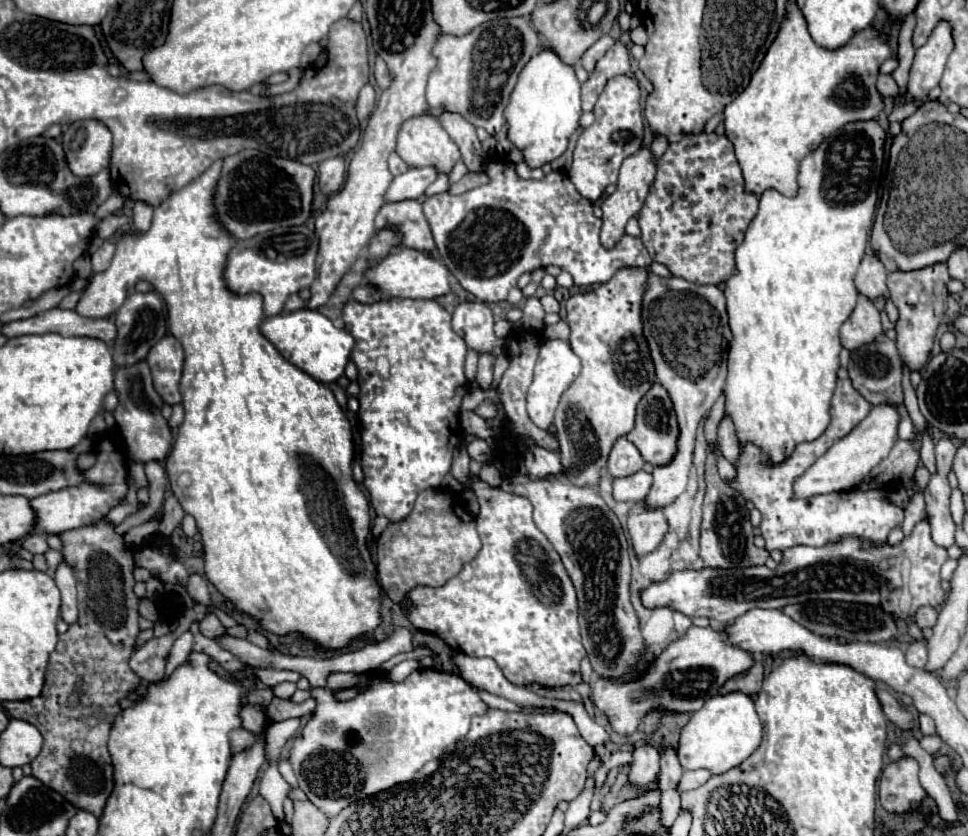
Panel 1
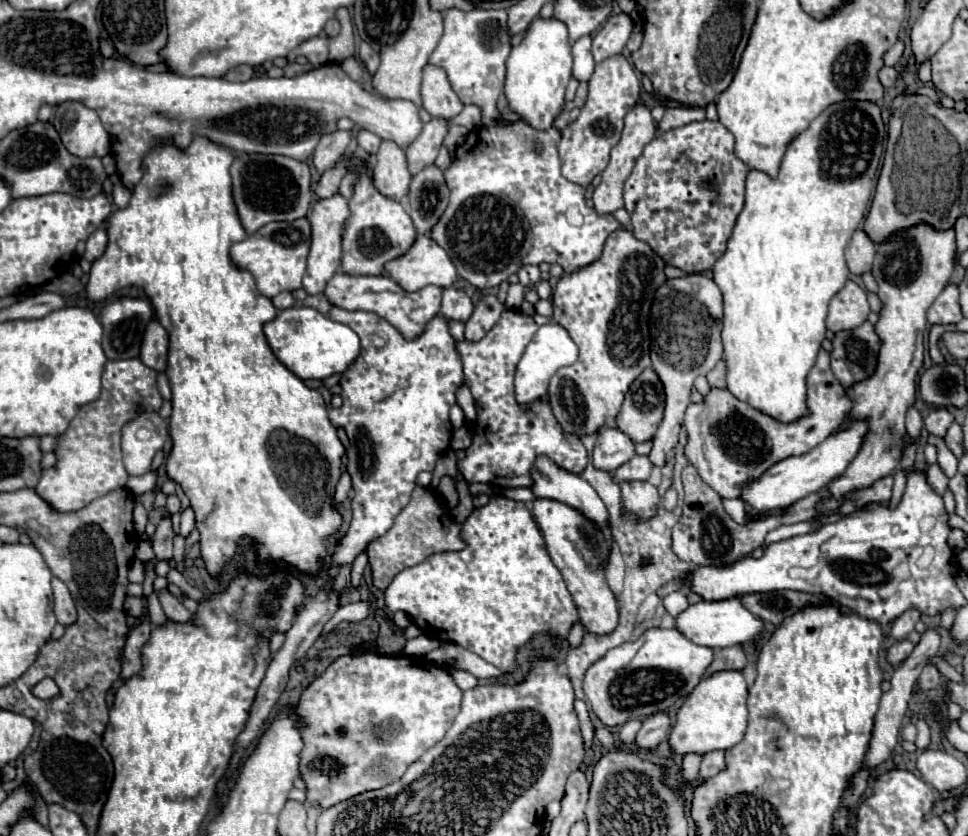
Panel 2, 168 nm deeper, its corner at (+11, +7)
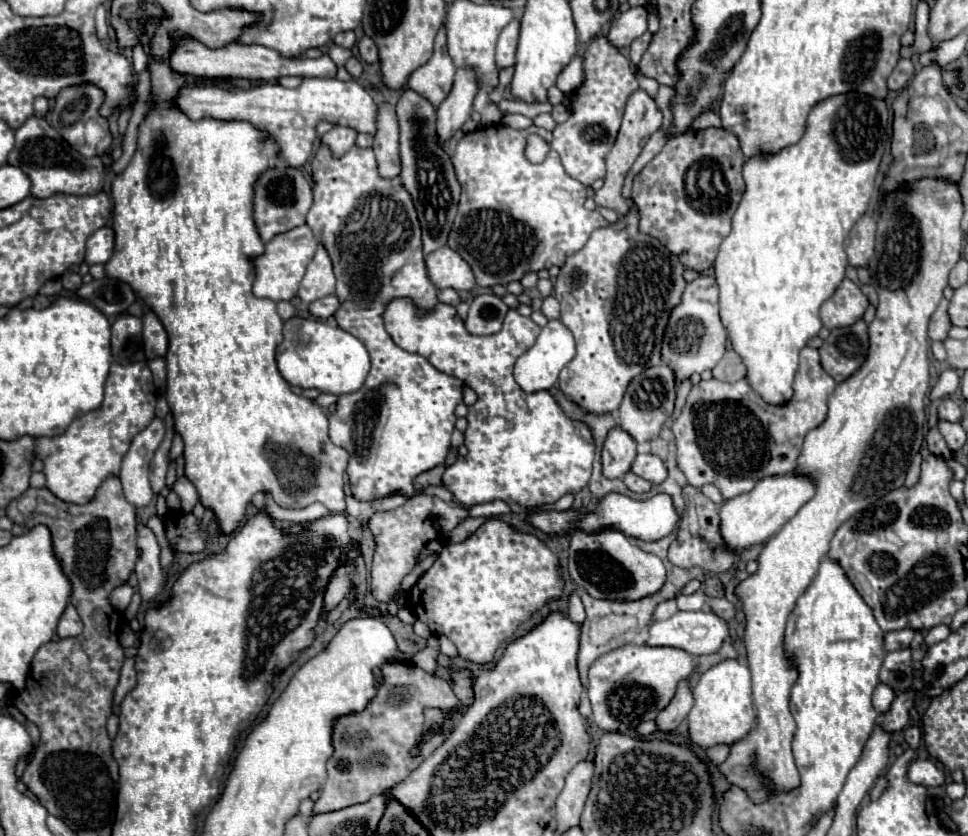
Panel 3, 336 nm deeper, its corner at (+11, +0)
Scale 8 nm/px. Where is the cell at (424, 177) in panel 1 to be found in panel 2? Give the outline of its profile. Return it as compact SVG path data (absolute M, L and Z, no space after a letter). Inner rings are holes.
M432 118L428 124L424 124L420 138L416 138L416 142L412 142L406 150L408 168L412 174L420 172L428 164L434 164L438 150L448 134L448 126L450 122L444 118Z

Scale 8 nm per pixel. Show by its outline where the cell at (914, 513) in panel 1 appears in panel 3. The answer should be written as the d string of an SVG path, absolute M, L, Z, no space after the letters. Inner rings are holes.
M860 319L856 325L844 329L832 329L830 337L818 349L824 371L842 383L852 373L856 373L868 355L868 327Z

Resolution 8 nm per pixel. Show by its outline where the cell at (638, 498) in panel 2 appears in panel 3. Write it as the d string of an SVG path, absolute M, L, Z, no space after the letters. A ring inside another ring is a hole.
M626 473L626 475L624 475L624 483L626 483L626 487L628 487L630 491L634 491L634 493L646 493L646 491L650 491L650 487L652 487L648 481L636 477L634 473Z

